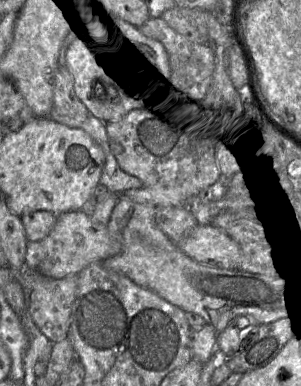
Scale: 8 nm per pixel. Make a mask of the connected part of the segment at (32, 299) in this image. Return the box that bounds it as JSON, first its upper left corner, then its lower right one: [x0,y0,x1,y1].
[28,275,78,343]

